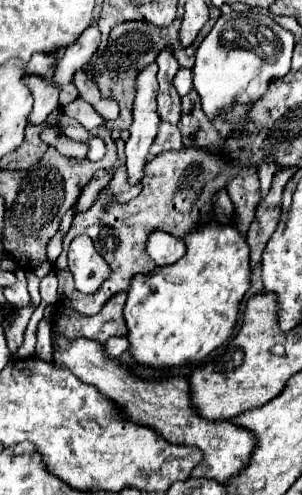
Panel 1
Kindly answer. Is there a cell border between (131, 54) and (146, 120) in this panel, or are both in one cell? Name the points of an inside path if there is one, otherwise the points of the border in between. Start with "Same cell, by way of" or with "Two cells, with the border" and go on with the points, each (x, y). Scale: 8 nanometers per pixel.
Two cells, with the border (128, 130), (133, 120), (132, 108), (133, 99), (136, 95), (137, 75), (146, 66), (156, 61)

